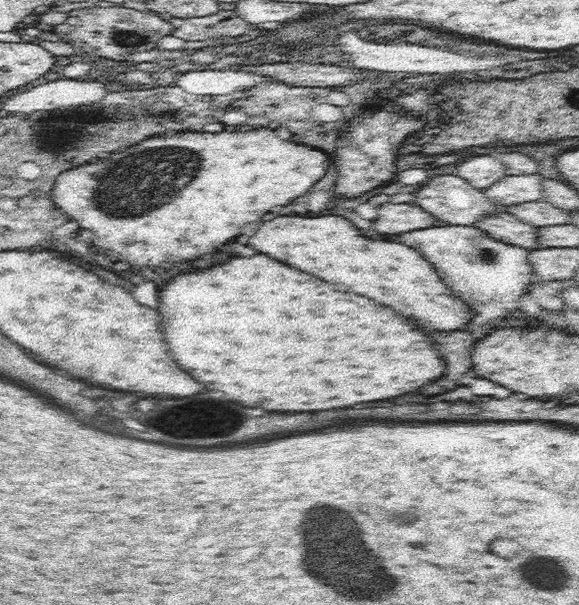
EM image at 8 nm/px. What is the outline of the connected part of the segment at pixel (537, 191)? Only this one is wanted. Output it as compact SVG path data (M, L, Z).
M539 173L506 175L484 192L495 204L506 207L525 201L537 201L543 198L543 178Z

